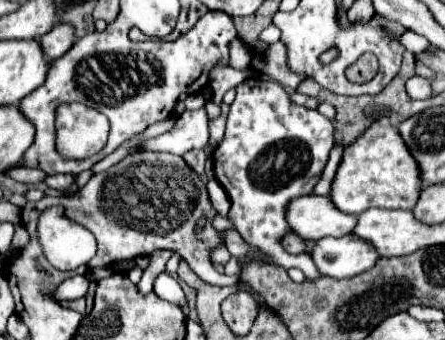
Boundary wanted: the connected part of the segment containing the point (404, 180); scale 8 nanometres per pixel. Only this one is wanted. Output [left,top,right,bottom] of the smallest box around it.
[330,116,422,214]

